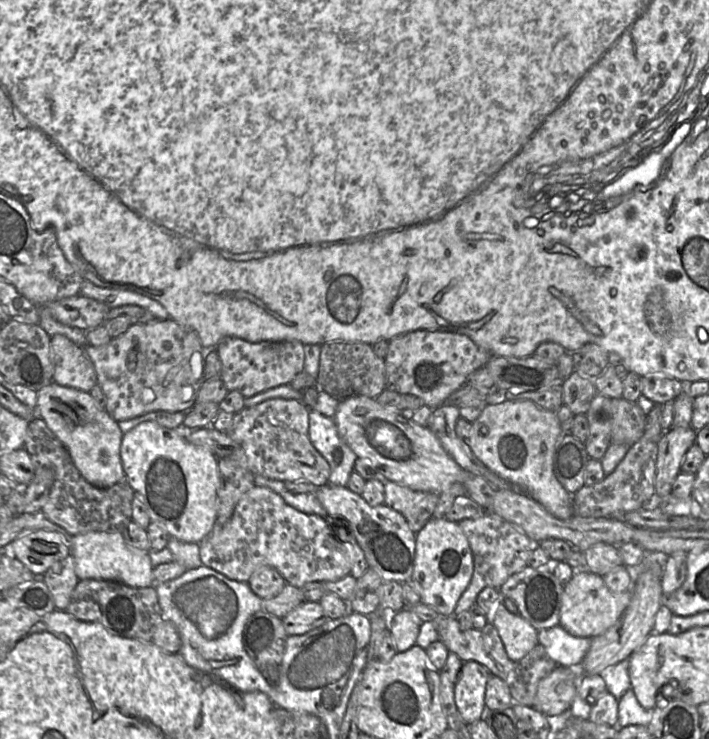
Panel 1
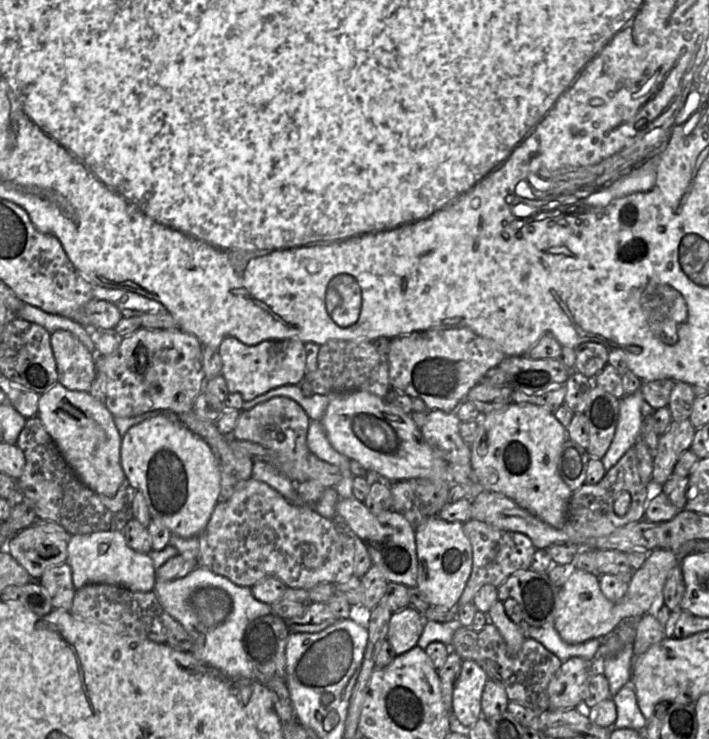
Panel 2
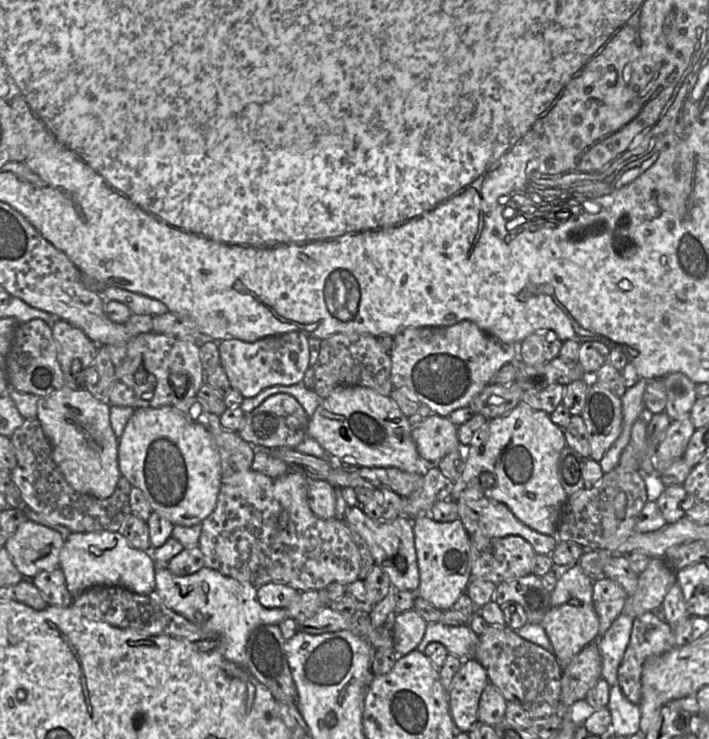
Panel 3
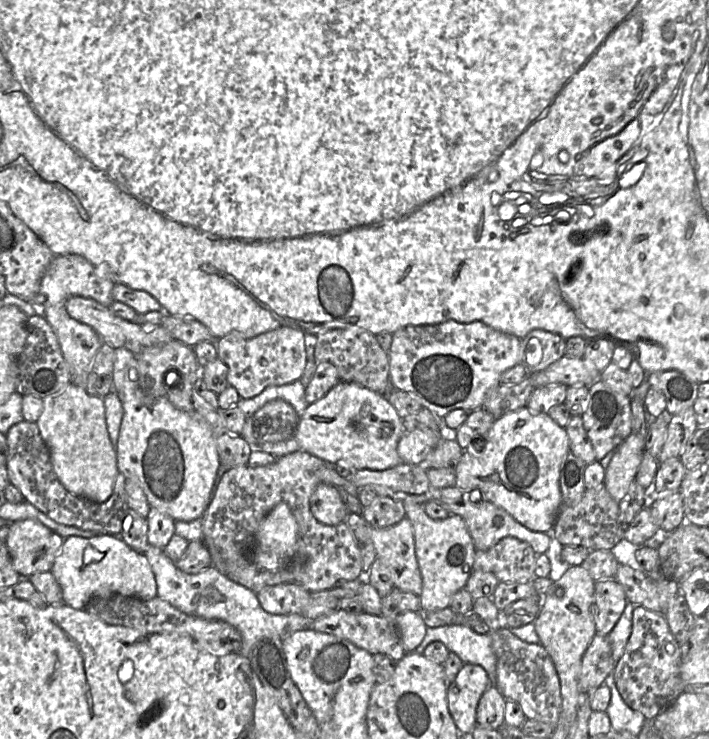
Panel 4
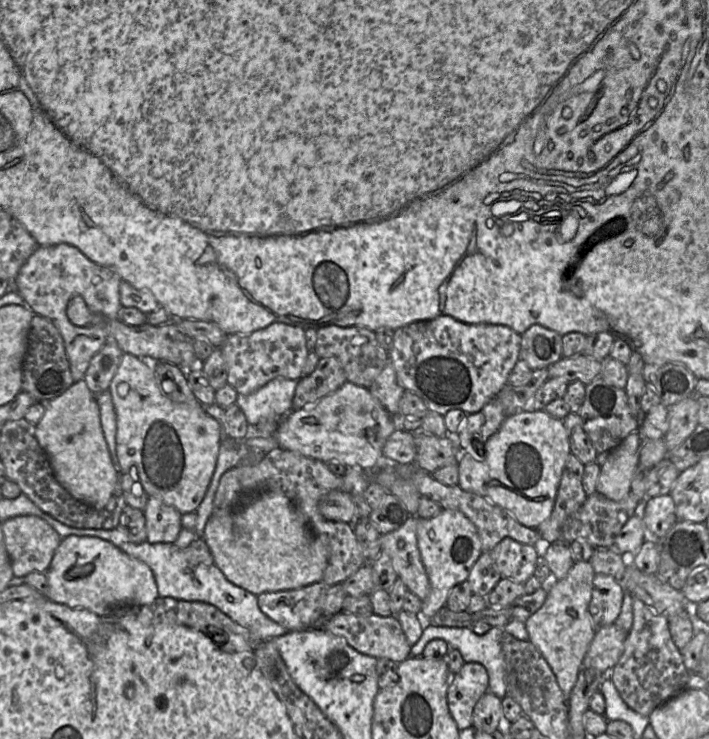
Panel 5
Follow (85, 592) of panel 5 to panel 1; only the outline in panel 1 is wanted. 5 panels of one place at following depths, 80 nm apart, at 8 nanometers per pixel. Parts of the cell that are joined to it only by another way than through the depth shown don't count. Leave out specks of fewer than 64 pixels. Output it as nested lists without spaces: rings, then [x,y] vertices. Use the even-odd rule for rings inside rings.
[[[91,532],[72,536],[69,545],[75,560],[75,573],[79,580],[114,581],[133,588],[153,587],[153,566],[148,552],[128,546],[122,533]]]

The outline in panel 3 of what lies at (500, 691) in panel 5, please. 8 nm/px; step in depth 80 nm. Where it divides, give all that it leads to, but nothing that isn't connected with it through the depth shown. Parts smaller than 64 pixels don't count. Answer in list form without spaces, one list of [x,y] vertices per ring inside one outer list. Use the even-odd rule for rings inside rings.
[[[428,622],[424,637],[415,648],[423,652],[430,642],[439,642],[450,654],[464,659],[474,659],[474,649],[479,636],[467,626],[450,626],[441,622]]]

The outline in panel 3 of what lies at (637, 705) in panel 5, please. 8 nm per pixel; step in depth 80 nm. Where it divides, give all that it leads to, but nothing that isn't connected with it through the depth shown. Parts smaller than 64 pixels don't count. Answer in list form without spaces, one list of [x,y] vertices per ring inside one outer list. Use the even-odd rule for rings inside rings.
[[[653,611],[634,618],[631,638],[618,669],[618,684],[625,697],[633,704],[641,702],[641,674],[645,661],[655,655],[663,654],[676,646],[674,632],[666,621],[660,620]]]

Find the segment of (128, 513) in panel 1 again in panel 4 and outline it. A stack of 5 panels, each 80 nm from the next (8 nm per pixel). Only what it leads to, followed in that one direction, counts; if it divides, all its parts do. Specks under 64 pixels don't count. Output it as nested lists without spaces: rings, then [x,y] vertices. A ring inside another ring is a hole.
[[[21,421],[13,425],[5,434],[8,446],[6,467],[10,484],[16,486],[24,500],[59,524],[74,526],[99,534],[120,536],[123,520],[130,509],[125,490],[126,478],[119,472],[112,495],[103,503],[78,497],[70,493],[54,472],[47,444],[41,437],[37,422]]]

